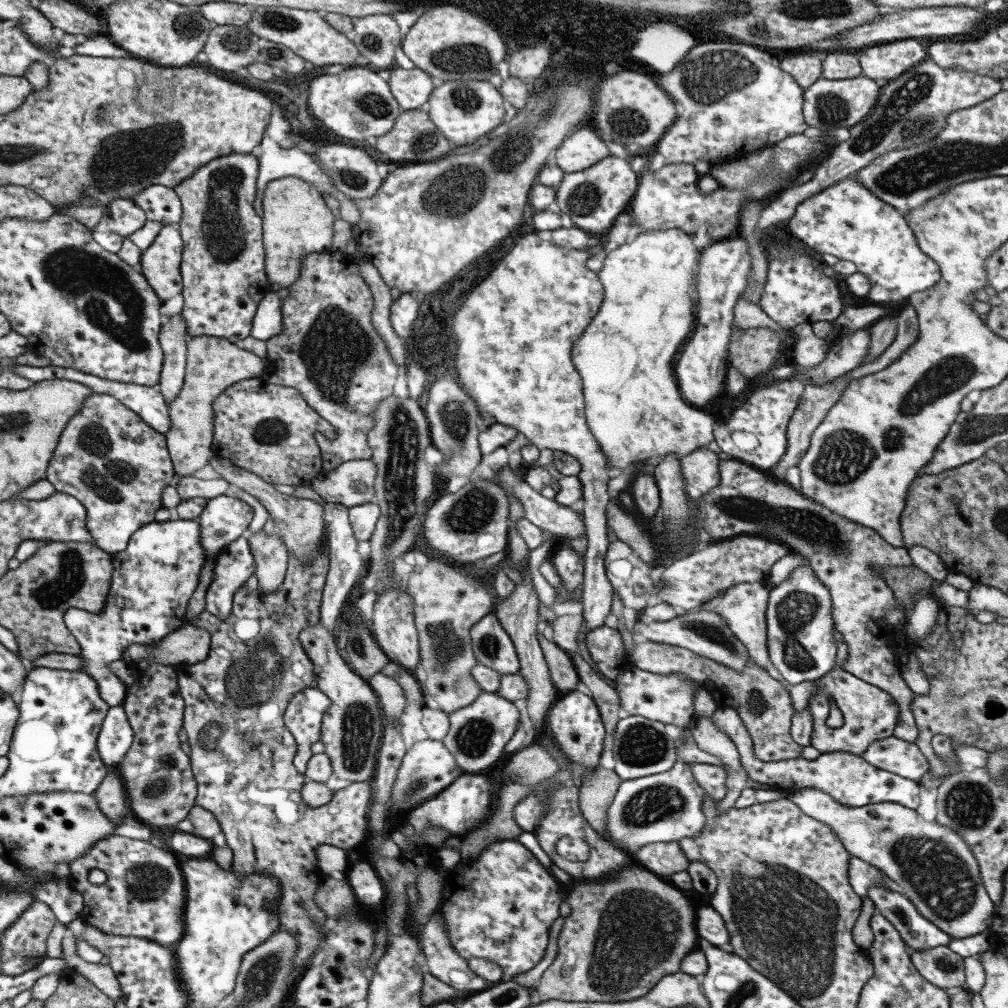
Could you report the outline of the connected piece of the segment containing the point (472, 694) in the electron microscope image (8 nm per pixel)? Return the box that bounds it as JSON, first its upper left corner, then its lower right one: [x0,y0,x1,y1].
[405,556,495,713]

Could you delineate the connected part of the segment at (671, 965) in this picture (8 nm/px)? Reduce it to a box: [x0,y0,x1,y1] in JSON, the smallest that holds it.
[536,864,696,1003]

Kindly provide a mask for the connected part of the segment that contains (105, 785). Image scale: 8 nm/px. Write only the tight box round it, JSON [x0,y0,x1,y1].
[92,766,135,826]

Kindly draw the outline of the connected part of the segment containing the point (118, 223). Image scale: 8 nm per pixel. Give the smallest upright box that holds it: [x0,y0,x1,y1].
[108,197,146,237]

